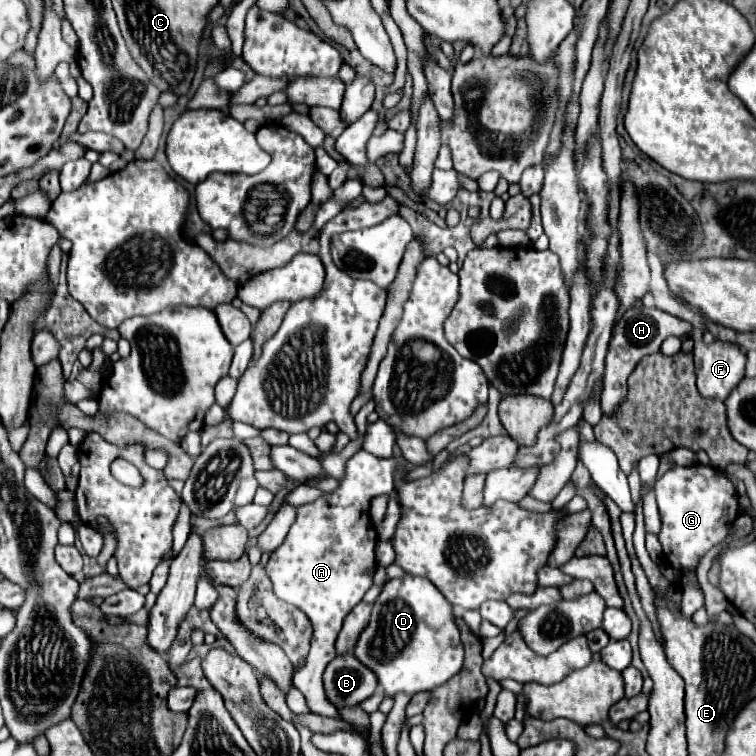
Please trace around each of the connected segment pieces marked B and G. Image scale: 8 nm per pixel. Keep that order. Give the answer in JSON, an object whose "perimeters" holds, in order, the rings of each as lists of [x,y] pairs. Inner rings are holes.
{"perimeters":[[[[350,652],[336,656],[324,672],[326,698],[340,710],[350,708],[372,696],[378,682]]],[[[674,466],[656,480],[654,492],[662,516],[662,532],[658,538],[662,544],[664,560],[680,574],[688,568],[696,568],[698,560],[712,546],[726,538],[732,528],[732,522],[740,514],[738,494],[734,486],[724,478],[720,470],[710,466]]]]}

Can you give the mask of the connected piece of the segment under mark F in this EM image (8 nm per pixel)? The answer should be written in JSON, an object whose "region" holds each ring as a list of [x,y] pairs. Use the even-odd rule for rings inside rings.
{"region":[[[694,342],[698,392],[704,398],[726,400],[744,378],[746,354],[732,342]]]}

